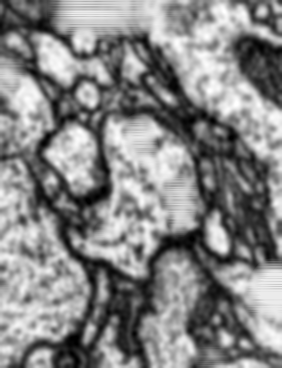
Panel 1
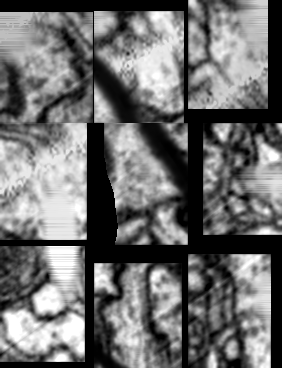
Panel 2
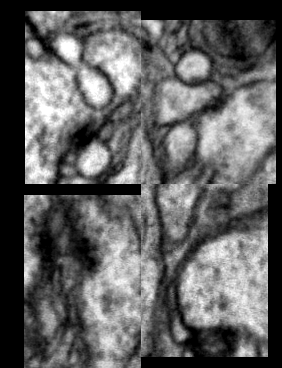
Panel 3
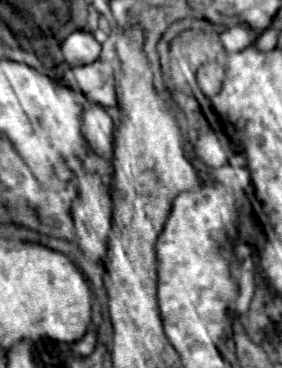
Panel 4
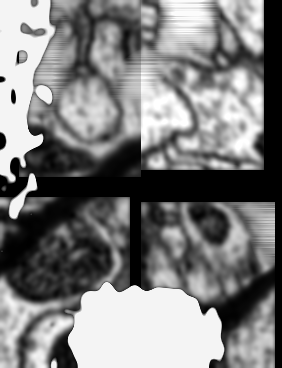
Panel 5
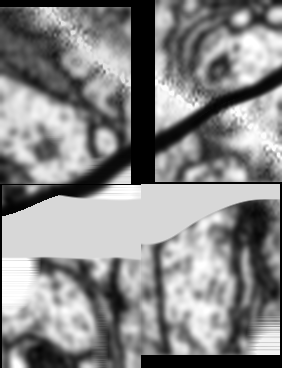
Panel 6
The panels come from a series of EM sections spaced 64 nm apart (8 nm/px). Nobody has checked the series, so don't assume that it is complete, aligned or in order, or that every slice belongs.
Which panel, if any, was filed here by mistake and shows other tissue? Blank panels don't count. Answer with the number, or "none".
5

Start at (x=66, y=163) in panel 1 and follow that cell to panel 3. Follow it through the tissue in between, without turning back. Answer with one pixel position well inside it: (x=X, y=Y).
(x=176, y=191)

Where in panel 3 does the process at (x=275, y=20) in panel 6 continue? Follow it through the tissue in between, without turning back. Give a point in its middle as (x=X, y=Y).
(x=34, y=50)

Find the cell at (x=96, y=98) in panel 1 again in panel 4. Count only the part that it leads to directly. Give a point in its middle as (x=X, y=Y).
(x=98, y=128)

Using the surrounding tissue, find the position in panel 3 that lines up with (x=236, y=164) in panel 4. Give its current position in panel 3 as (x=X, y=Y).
(x=69, y=175)

